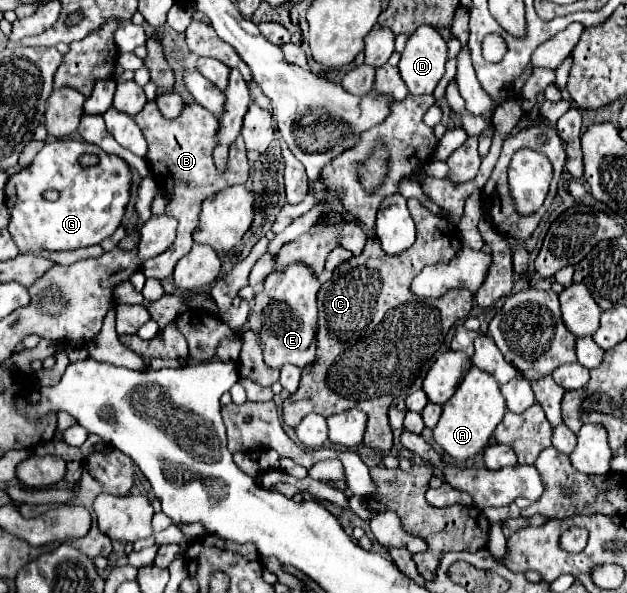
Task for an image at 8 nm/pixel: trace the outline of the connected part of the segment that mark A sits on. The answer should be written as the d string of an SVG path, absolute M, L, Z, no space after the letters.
M473 366L463 378L463 382L459 384L453 398L449 398L443 404L441 420L433 430L435 442L455 460L473 458L489 444L489 438L495 426L503 420L503 414L505 414L505 400L499 392L497 380L491 374Z

